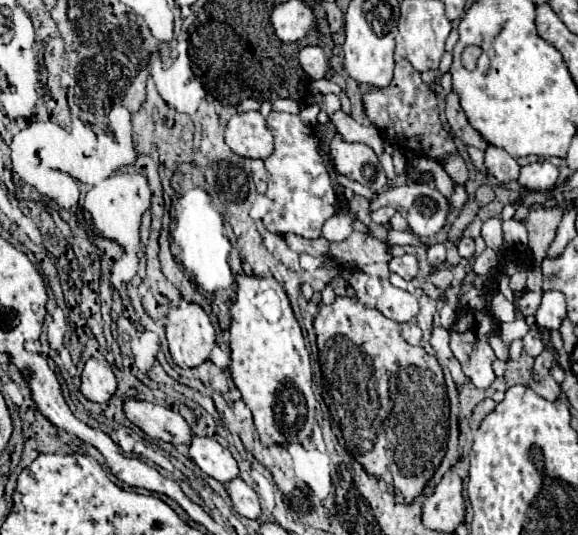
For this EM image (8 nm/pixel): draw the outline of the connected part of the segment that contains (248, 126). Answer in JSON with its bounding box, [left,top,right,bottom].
[226,111,274,161]

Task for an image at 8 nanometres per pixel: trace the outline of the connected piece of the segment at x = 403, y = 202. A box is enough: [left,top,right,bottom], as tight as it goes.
[370,183,450,237]

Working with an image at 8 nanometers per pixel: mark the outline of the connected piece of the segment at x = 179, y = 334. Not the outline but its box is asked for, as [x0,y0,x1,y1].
[166,301,216,367]

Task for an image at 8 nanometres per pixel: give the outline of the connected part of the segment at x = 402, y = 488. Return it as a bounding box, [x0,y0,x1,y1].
[314,297,450,503]

